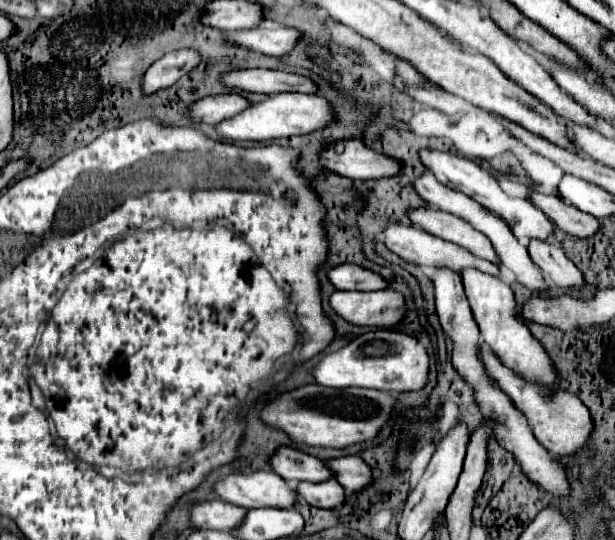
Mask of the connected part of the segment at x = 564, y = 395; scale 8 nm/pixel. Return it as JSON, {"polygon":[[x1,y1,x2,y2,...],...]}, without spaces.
{"polygon":[[482,344,482,350,480,350,480,356,482,356,482,362,484,362,484,368,486,372,496,380,496,384,512,398,512,402,516,404,516,408,528,418,528,424,536,436,536,440,554,456,560,456,560,458,570,458,570,456,576,456,580,452,586,450,588,446,588,440,590,440,590,434,594,430,594,422,592,422,592,416,588,412,588,408,570,392,562,392,558,390,552,398,546,398,542,396,538,390,536,384,530,384,526,380,522,380,518,374,514,374,512,370,508,370,492,352,486,344]]}

